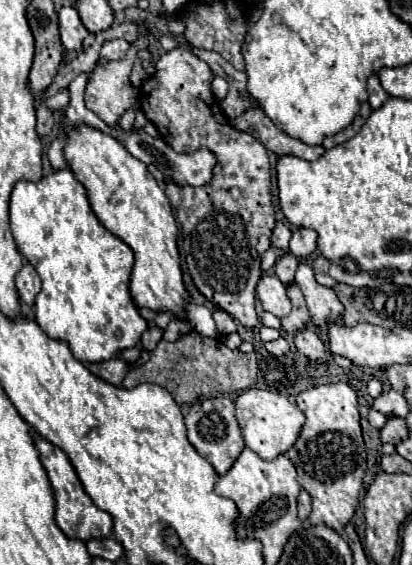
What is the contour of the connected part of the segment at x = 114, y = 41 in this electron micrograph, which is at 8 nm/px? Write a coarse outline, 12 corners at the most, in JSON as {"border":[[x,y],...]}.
{"border":[[123,38],[103,42],[99,56],[121,60],[129,42]]}

